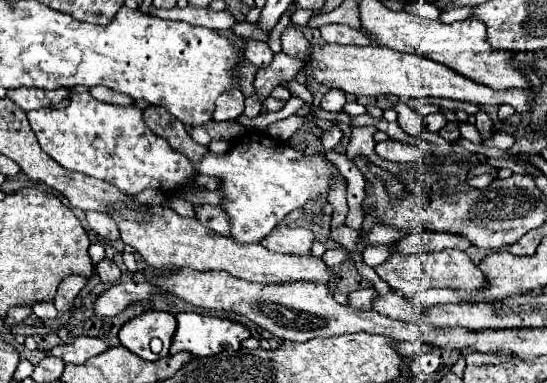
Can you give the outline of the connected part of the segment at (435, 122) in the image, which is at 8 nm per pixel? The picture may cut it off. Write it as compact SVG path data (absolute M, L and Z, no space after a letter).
M435 112L435 114L429 114L427 118L423 118L423 124L427 126L427 130L431 130L431 132L439 132L439 130L447 124L447 118L445 118L445 114Z

